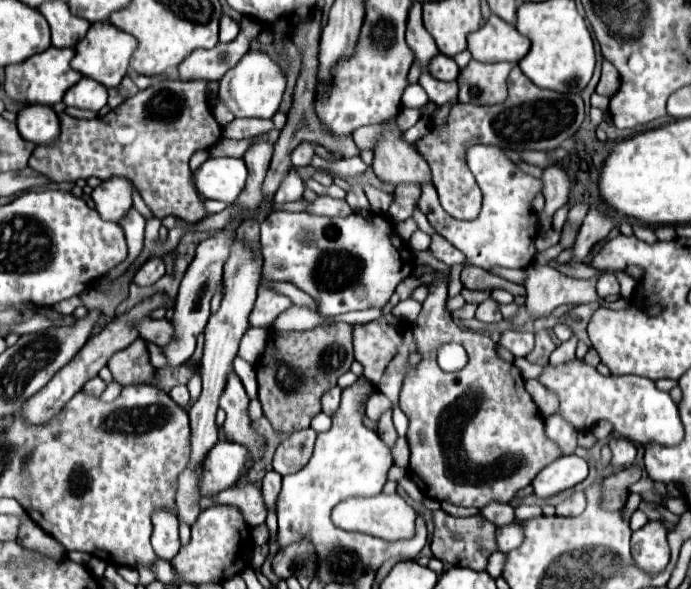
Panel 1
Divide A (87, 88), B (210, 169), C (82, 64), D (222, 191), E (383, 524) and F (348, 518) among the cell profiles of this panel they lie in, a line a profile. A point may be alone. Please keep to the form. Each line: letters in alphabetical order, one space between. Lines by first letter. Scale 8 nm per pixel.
A
B D
C
E F

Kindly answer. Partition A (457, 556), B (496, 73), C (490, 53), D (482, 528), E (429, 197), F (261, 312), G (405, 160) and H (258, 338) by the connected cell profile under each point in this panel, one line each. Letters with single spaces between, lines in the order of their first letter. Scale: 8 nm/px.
A D
B
C
E
F
G
H

